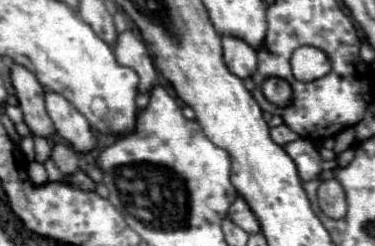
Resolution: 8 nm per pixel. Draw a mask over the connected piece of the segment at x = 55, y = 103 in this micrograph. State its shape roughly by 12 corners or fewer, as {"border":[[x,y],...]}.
{"border":[[61,94],[45,104],[57,134],[75,152],[97,146],[91,124]]}

